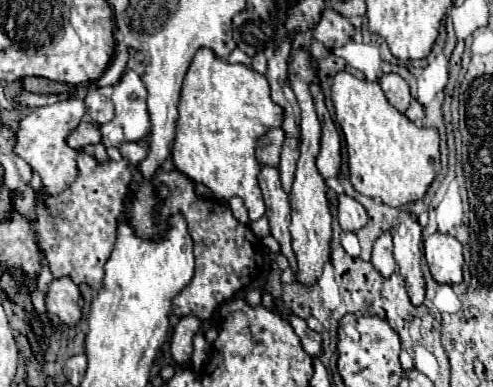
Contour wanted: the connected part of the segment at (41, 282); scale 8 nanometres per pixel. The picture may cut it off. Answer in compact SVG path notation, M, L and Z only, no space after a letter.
M41 256L41 272L39 272L39 276L37 276L37 288L39 288L39 292L47 292L47 286L51 284L51 280L53 280L53 274L51 274L51 270L49 270L49 264L47 264L47 258L45 256Z

